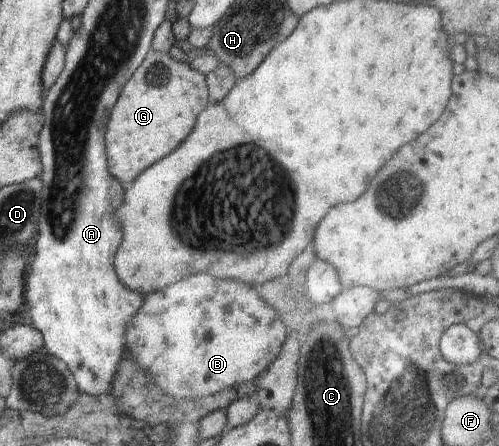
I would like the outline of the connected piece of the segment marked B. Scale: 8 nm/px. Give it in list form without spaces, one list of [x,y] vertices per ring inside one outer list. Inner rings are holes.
[[[193,274],[171,286],[145,294],[143,306],[127,326],[125,347],[127,356],[153,378],[159,389],[181,400],[231,390],[253,381],[275,362],[285,338],[287,332],[277,312],[259,298],[251,286],[239,280],[217,280],[209,274]]]

